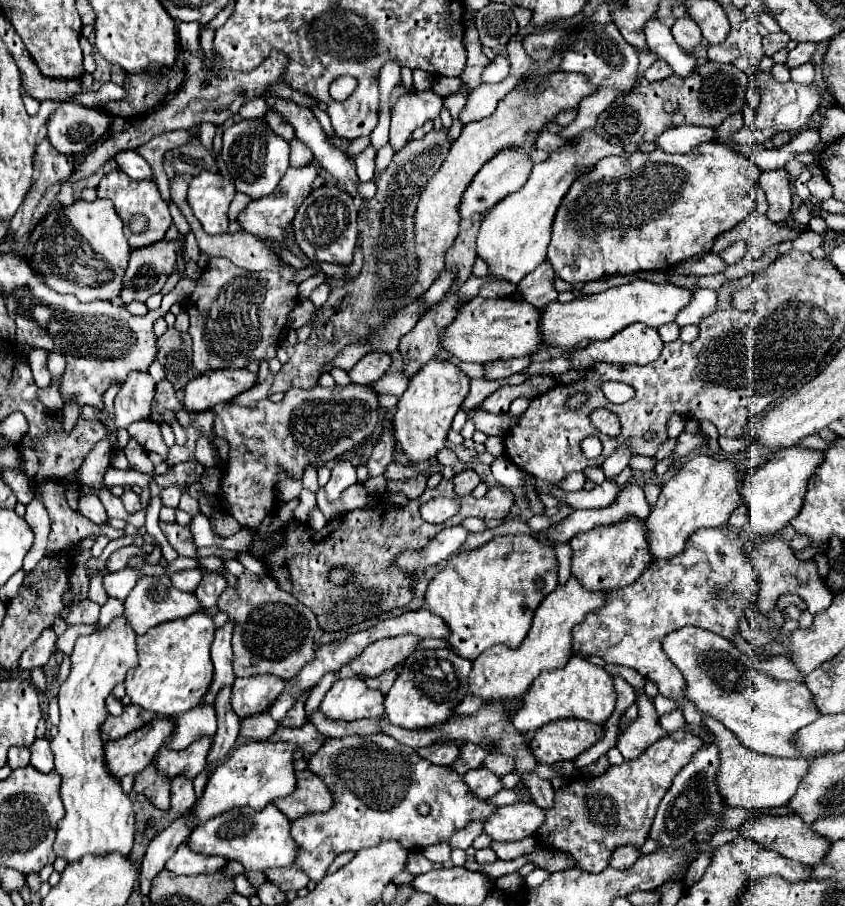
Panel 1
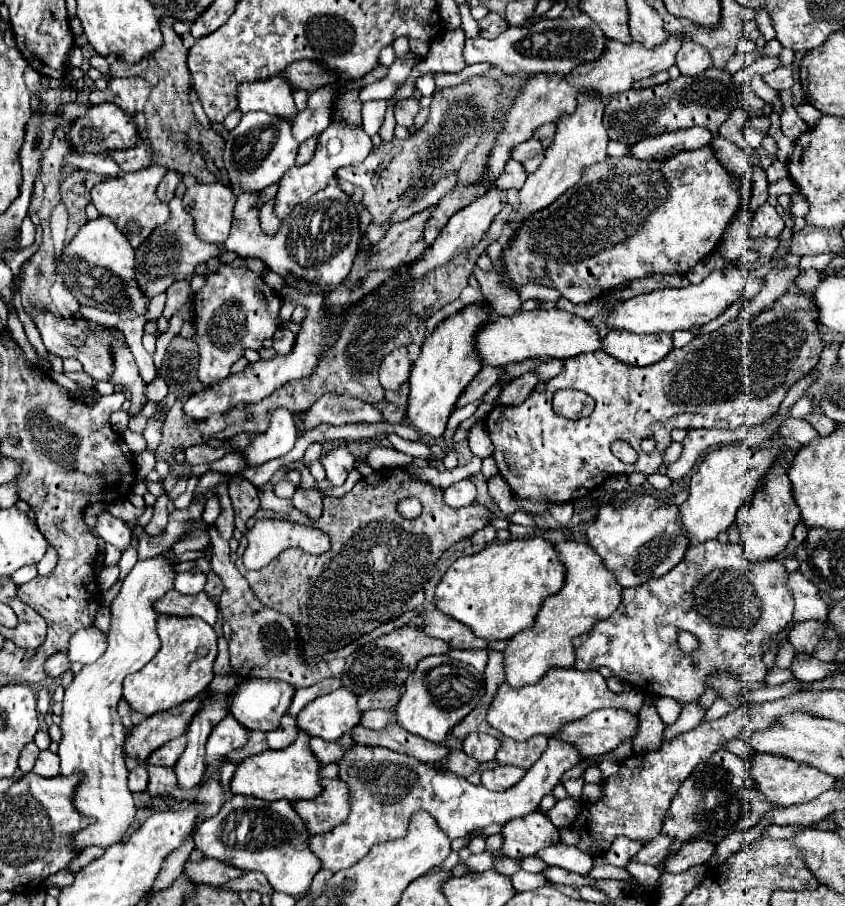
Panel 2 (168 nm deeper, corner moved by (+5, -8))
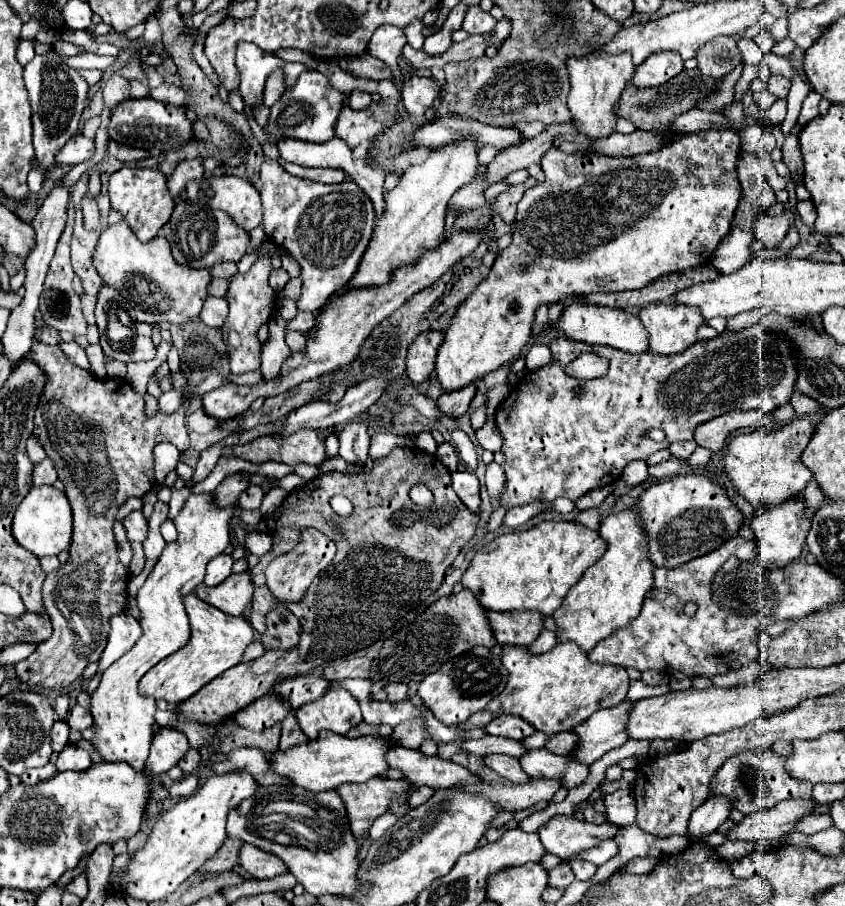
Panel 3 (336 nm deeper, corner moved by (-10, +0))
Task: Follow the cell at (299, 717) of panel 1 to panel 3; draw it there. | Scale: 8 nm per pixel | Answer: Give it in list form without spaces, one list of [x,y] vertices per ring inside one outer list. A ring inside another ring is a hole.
[[[288,715],[284,721],[282,721],[282,735],[280,735],[280,751],[286,751],[294,745],[302,745],[302,743],[308,743],[308,737],[302,733],[302,729],[298,727],[296,723],[296,717],[294,715]]]

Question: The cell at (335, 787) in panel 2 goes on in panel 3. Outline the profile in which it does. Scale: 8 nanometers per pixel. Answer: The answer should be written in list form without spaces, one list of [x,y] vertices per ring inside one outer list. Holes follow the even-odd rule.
[[[372,777],[364,783],[344,783],[336,791],[344,799],[354,837],[362,839],[374,819],[384,815],[394,799],[410,797],[414,787],[408,781]]]

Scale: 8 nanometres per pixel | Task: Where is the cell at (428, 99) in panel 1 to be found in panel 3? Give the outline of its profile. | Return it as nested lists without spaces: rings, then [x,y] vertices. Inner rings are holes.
[[[408,77],[402,85],[402,101],[410,115],[424,115],[428,107],[438,99],[440,83],[434,77]]]

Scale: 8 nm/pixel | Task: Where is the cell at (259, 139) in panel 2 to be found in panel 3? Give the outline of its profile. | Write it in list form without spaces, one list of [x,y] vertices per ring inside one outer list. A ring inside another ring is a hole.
[[[302,71],[300,79],[296,79],[296,85],[292,91],[286,91],[282,99],[272,107],[270,111],[270,123],[266,135],[276,143],[280,135],[290,135],[294,139],[304,139],[312,143],[326,143],[334,137],[334,127],[340,111],[346,107],[346,93],[334,89],[320,71]]]

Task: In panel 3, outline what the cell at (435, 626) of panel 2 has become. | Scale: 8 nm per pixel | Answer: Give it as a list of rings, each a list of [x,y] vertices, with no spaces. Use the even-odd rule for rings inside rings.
[[[488,611],[488,619],[494,631],[494,637],[498,639],[500,645],[512,643],[512,645],[532,645],[536,637],[544,629],[544,615],[538,611],[508,611],[508,613],[498,613],[498,611]]]

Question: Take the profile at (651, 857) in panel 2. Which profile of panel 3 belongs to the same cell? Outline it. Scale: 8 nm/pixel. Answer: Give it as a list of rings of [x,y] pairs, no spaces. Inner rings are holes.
[[[716,795],[710,797],[704,805],[700,805],[688,823],[688,833],[692,837],[700,837],[700,835],[708,835],[712,831],[716,831],[730,815],[732,811],[732,799],[724,797],[724,795]]]

